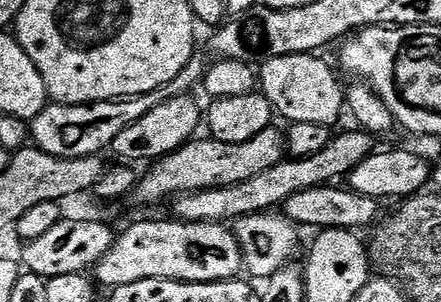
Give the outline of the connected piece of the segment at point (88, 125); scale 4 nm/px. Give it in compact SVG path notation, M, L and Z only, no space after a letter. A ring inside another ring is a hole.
M196 51L189 59L189 63L185 63L185 67L181 67L181 71L174 79L169 79L169 83L148 93L129 97L122 101L98 101L92 105L48 104L47 108L42 109L35 116L34 121L30 122L30 140L41 151L65 159L93 157L102 154L104 151L110 150L113 139L117 139L117 135L121 135L121 131L125 131L125 127L129 127L133 123L137 123L137 119L149 115L149 111L153 111L153 107L161 107L161 103L165 103L169 99L190 94L191 88L195 84L198 86L204 80L208 64L208 58L203 58L202 52Z

